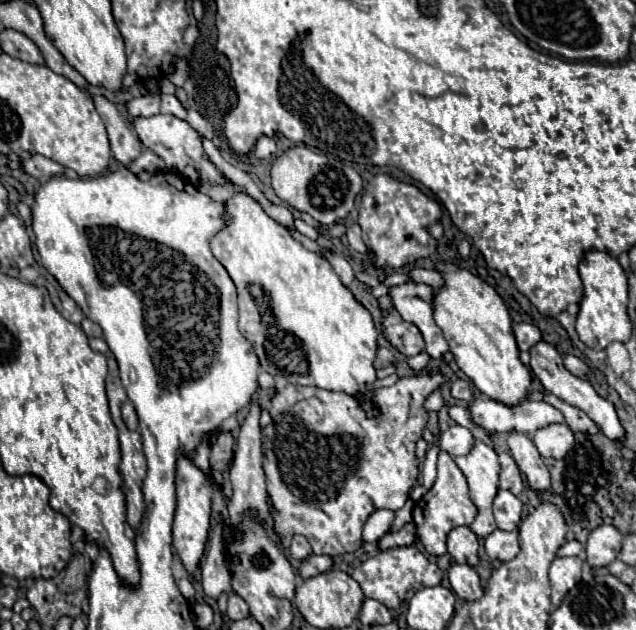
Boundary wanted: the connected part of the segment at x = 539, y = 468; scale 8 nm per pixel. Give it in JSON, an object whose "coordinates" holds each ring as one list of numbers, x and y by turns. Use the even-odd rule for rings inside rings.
{"coordinates":[[511,432,509,434,509,448,511,456,515,458,519,470,527,476,527,484,535,492,545,492,551,488,551,476,549,470,539,456,535,444,529,440,523,432]]}

